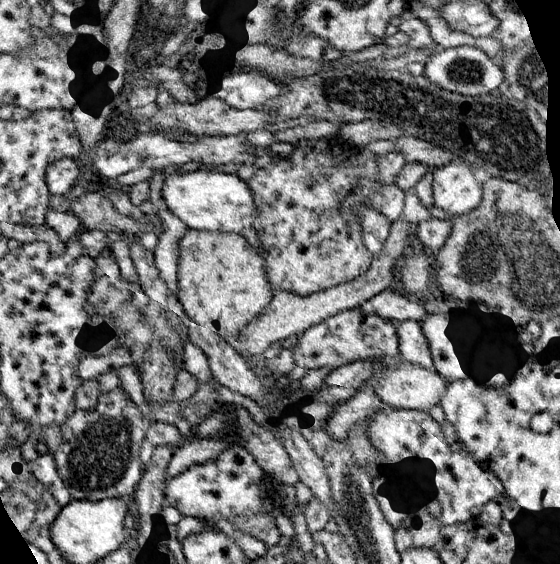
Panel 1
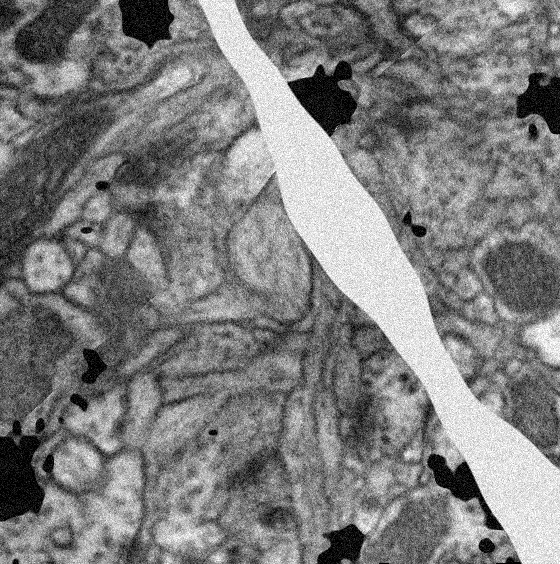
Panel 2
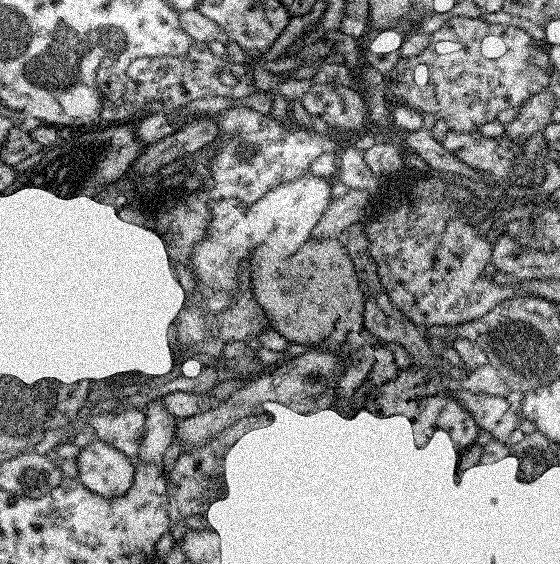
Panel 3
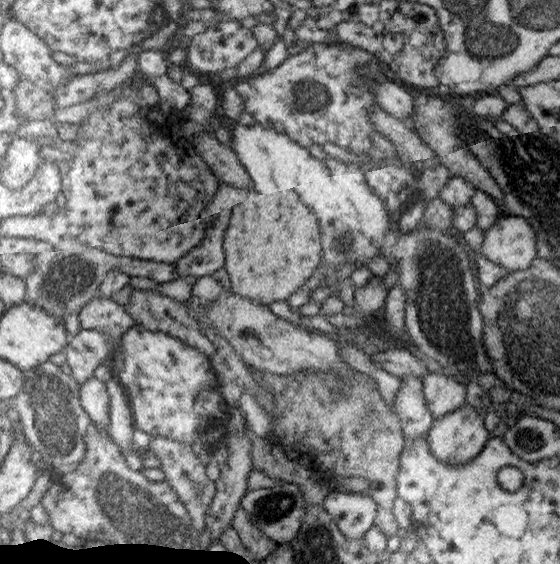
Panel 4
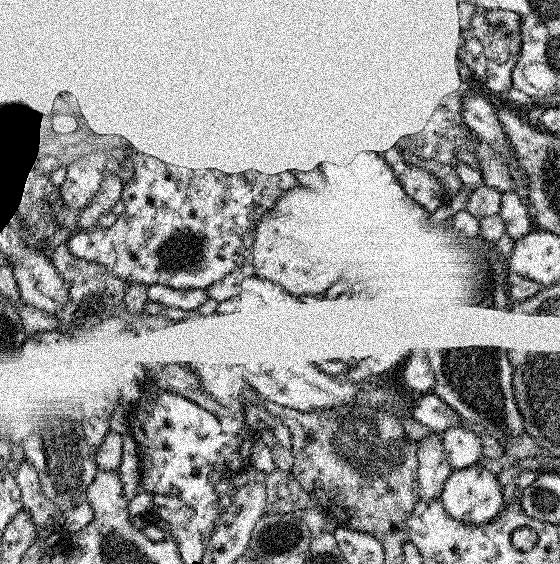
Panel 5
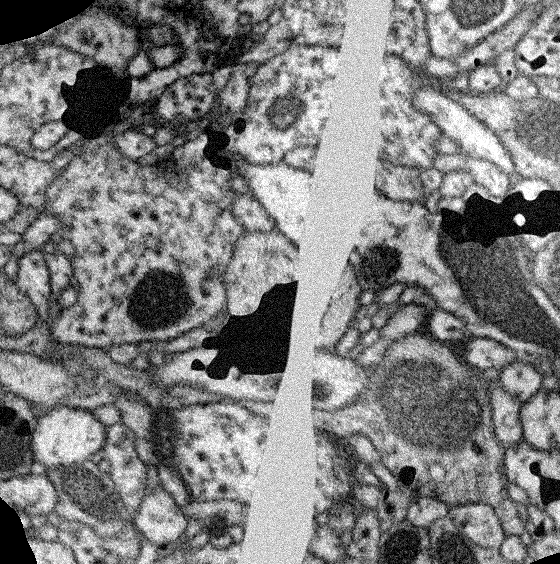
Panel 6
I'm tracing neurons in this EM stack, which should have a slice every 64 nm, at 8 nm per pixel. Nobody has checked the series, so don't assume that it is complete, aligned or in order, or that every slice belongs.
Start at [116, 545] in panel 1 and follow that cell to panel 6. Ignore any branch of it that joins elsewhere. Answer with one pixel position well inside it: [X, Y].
[62, 437]

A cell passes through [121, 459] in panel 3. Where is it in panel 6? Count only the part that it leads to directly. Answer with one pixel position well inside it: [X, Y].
[550, 421]

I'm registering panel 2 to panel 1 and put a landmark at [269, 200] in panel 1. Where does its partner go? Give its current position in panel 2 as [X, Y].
[216, 179]

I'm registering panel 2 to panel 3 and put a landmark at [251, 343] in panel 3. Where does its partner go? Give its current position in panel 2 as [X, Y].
[238, 322]

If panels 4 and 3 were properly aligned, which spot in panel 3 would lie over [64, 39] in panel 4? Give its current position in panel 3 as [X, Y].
[493, 101]

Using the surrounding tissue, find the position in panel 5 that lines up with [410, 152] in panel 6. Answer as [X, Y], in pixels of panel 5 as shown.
[445, 158]

